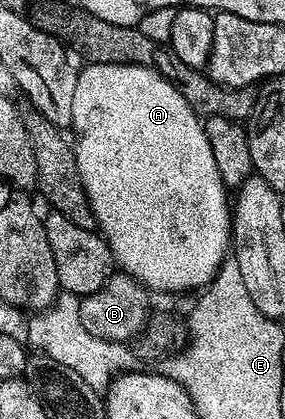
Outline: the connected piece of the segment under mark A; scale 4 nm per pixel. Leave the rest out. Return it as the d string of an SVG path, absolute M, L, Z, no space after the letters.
M86 63L77 74L75 82L75 102L71 102L73 122L71 132L77 135L75 139L75 155L77 169L85 187L87 198L91 202L91 210L97 219L100 235L105 237L109 249L113 252L114 261L120 271L126 276L144 284L146 289L157 292L189 292L192 288L204 289L213 283L213 275L221 269L221 263L231 252L233 238L233 213L231 211L231 196L227 191L223 178L219 174L219 166L215 166L215 154L211 150L209 136L205 132L202 117L187 102L180 87L160 76L153 67L138 64L91 64Z

